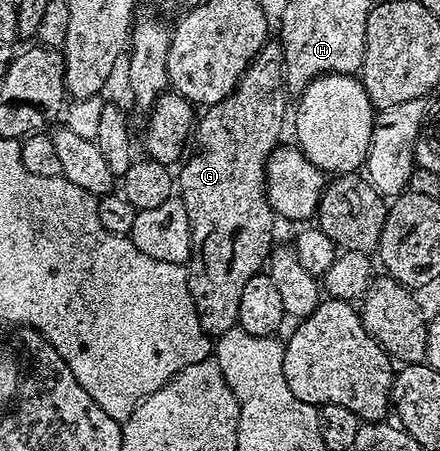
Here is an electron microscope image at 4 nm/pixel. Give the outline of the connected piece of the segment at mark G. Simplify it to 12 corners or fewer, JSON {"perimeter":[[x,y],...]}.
{"perimeter":[[269,41],[207,108],[178,171],[188,288],[209,337],[237,326],[272,253],[264,166],[281,142]]}

